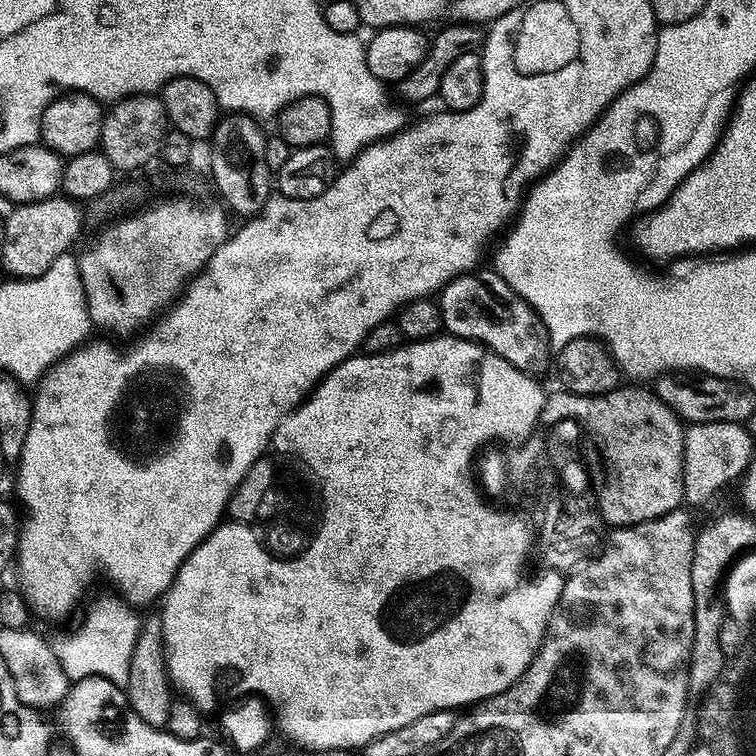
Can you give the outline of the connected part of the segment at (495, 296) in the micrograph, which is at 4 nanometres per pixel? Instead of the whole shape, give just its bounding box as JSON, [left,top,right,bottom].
[438,270,554,374]

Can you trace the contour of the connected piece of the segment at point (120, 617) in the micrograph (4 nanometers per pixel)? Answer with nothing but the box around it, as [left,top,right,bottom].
[55,596,141,686]

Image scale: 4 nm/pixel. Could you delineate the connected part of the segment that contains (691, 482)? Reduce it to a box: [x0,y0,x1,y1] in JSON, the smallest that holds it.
[683,422,754,507]

